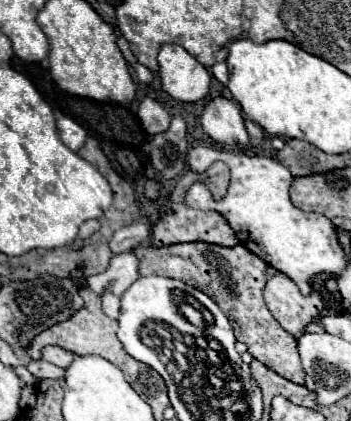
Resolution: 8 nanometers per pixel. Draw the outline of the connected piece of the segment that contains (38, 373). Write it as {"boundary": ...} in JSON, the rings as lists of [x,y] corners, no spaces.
{"boundary":[[[39,359],[39,361],[31,361],[29,365],[27,365],[27,369],[37,377],[37,379],[65,379],[65,369],[61,369],[61,367],[55,367],[55,365],[51,365],[51,363],[47,363],[47,361],[43,361],[43,359]]]}

